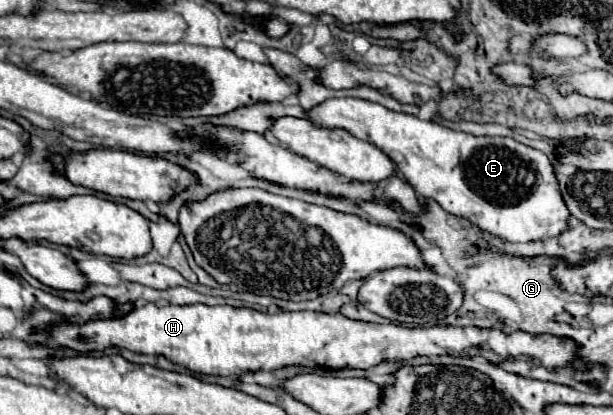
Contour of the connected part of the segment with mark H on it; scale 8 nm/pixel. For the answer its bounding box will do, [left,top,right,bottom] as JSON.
[44,303,590,377]

